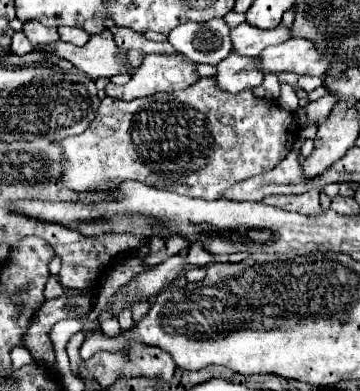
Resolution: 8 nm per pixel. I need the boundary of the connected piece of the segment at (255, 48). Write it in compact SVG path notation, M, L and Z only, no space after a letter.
M241 23L239 27L231 29L233 51L239 55L247 55L247 57L259 57L265 47L283 43L291 37L293 37L291 27L285 27L283 23L277 25L275 29L259 29L247 23Z

